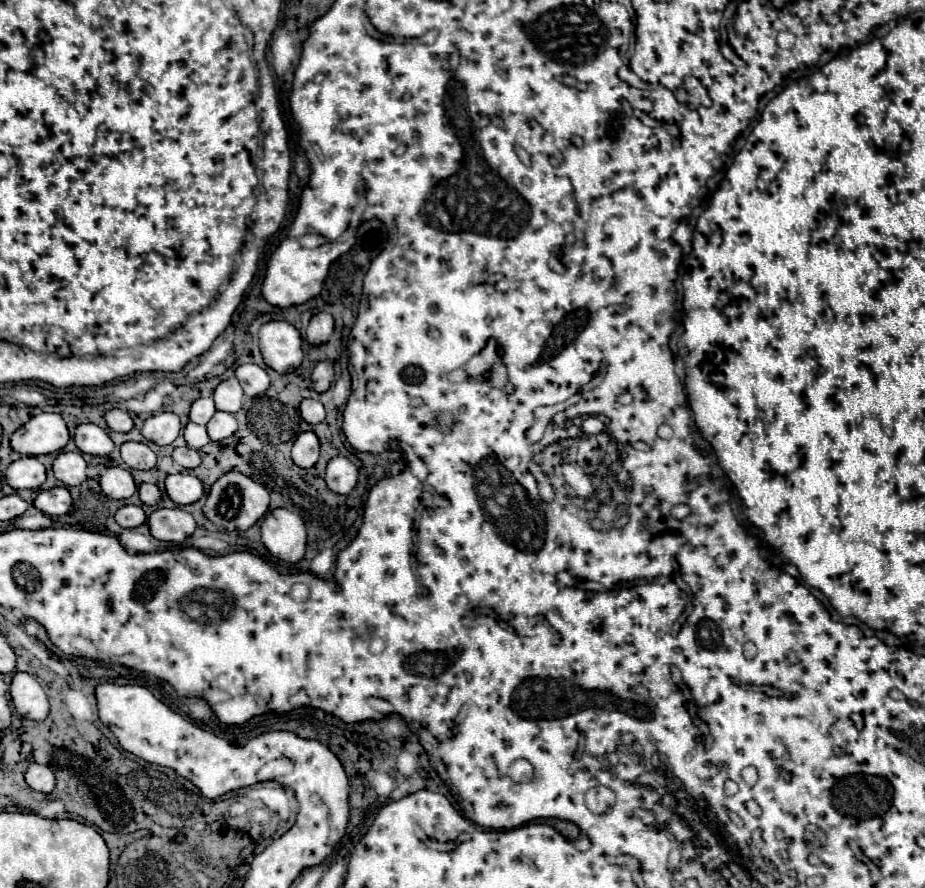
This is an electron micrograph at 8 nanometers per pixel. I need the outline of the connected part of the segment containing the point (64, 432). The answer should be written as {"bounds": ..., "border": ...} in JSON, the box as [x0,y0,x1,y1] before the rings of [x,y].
{"bounds":[10,414,68,456],"border":[[[38,414],[10,436],[10,446],[22,456],[40,456],[62,450],[68,438],[68,428],[60,414]]]}

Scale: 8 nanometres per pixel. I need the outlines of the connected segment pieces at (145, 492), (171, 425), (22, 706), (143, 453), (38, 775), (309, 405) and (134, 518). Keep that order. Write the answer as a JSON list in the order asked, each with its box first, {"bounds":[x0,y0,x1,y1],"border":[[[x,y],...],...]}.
[{"bounds":[138,484,162,506],"border":[[[140,484],[138,492],[140,492],[140,500],[148,506],[156,506],[160,502],[160,496],[162,496],[162,492],[158,490],[156,484]]]},{"bounds":[142,412,180,446],"border":[[[162,412],[162,414],[154,414],[144,422],[142,428],[142,436],[158,446],[166,446],[172,444],[178,434],[180,434],[180,418],[172,412]]]},{"bounds":[10,672,48,720],"border":[[[16,672],[10,682],[10,696],[20,716],[44,720],[48,716],[48,698],[32,674]]]},{"bounds":[120,442,156,470],"border":[[[124,442],[120,446],[120,456],[134,470],[150,470],[156,464],[156,454],[148,448],[148,444],[140,442]]]},{"bounds":[26,762,56,792],"border":[[[32,762],[26,770],[26,784],[36,790],[36,792],[52,792],[54,786],[56,786],[56,778],[54,778],[54,772],[48,768],[48,766],[42,766],[42,764],[36,764]]]},{"bounds":[300,400,326,424],"border":[[[302,400],[300,404],[300,414],[302,418],[308,422],[308,424],[320,424],[324,418],[326,418],[326,412],[324,412],[324,406],[318,402],[318,400]]]},{"bounds":[116,506,146,528],"border":[[[122,506],[118,512],[116,512],[116,522],[122,526],[122,528],[136,528],[136,526],[142,526],[146,522],[146,514],[140,506]]]}]

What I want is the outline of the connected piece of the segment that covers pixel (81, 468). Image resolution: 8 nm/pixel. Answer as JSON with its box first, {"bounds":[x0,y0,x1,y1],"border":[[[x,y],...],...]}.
{"bounds":[52,452,86,486],"border":[[[60,452],[52,464],[54,476],[66,486],[82,484],[86,476],[86,462],[80,452]]]}

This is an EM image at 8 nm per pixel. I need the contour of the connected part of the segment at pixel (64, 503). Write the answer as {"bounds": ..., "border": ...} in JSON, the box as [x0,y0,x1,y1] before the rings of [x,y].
{"bounds":[34,488,72,516],"border":[[[52,488],[52,490],[42,490],[36,500],[34,500],[34,506],[48,514],[48,516],[60,516],[60,514],[66,514],[68,508],[72,506],[72,498],[70,498],[70,492],[66,488]]]}

